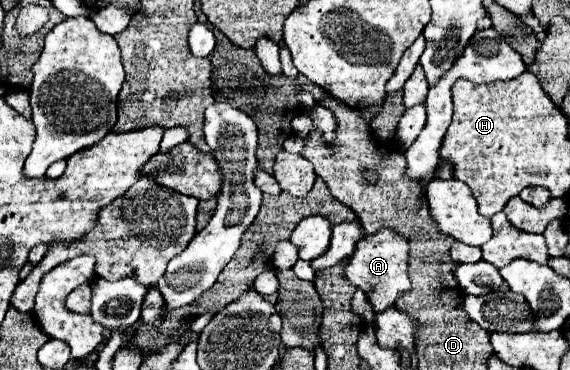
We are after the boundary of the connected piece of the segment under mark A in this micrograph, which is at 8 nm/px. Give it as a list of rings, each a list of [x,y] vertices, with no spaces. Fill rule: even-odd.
[[[384,228],[378,232],[378,236],[364,236],[350,258],[350,264],[346,266],[346,278],[364,290],[368,302],[372,304],[374,312],[384,312],[390,304],[396,302],[398,294],[410,290],[410,278],[408,278],[408,252],[406,252],[406,240],[402,236],[394,236],[390,228]]]

